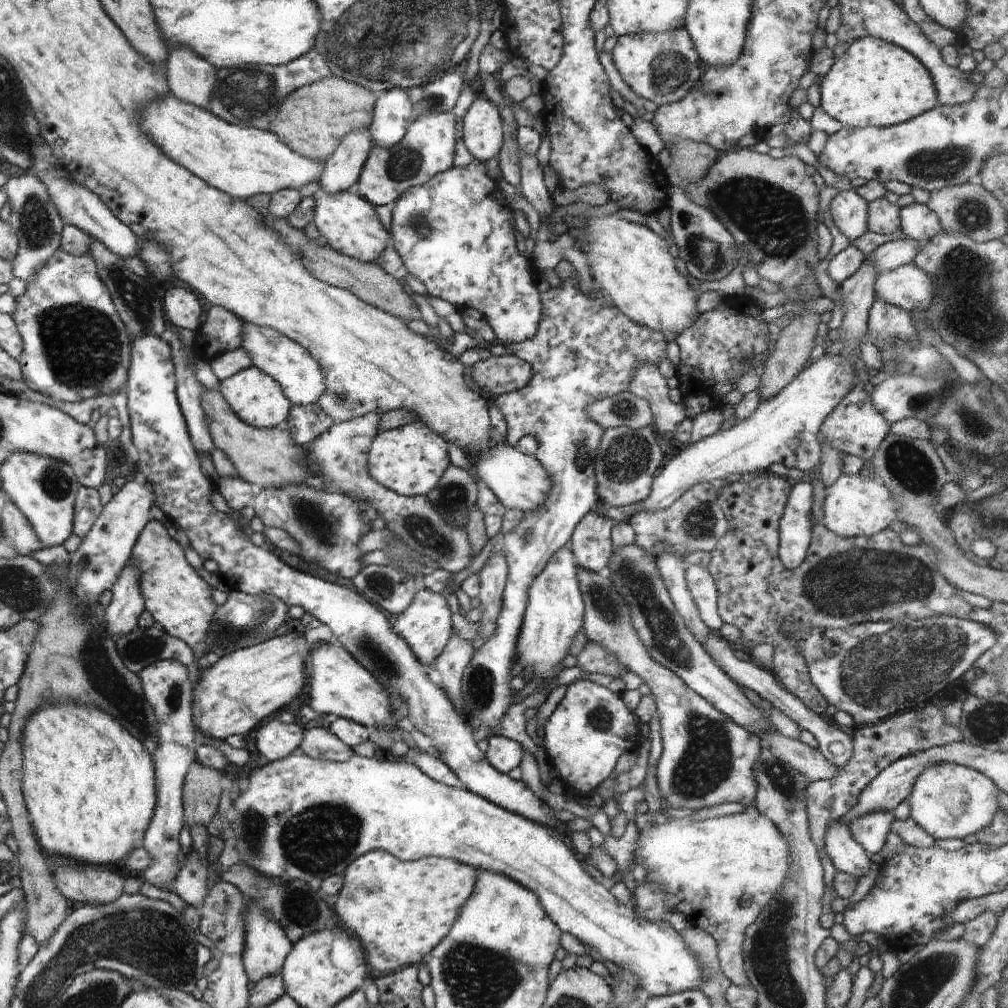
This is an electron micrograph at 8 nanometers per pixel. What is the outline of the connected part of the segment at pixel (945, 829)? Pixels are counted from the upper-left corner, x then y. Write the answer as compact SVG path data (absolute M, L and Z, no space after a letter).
M940 763L927 768L916 779L907 798L910 817L936 841L963 839L968 834L980 832L992 822L999 811L1000 792L994 781L980 771L954 763Z

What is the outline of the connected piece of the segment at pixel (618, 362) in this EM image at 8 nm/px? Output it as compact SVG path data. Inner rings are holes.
M574 277L562 279L556 287L550 287L541 293L541 315L538 330L528 340L507 344L507 354L525 360L532 369L531 379L521 389L504 393L494 399L500 408L507 424L505 444L516 447L523 436L532 436L537 442L533 454L544 470L553 480L553 490L547 496L543 507L523 514L523 519L505 536L504 551L508 565L508 575L503 590L503 607L500 611L494 636L486 643L477 644L474 656L464 669L461 680L461 700L468 712L468 718L475 721L476 726L485 724L490 728L504 720L503 716L510 703L514 702L515 692L511 689L512 660L516 657L518 633L526 608L527 590L532 581L541 573L558 550L568 544L571 534L582 517L600 503L597 495L595 477L595 458L603 437L602 428L587 413L591 404L606 397L628 391L633 376L642 365L657 366L667 357L668 341L663 333L653 331L632 322L612 302L610 296L604 294L600 299L588 299L579 287L579 279Z

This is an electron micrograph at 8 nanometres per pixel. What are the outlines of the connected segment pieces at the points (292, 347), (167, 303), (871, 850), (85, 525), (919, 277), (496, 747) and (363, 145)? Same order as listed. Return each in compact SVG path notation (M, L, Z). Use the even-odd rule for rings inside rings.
M248 321L241 322L241 347L260 372L271 376L282 387L282 392L293 405L305 409L314 407L325 389L322 369L310 353L275 328L263 327Z
M173 287L165 294L166 296L162 300L168 322L177 328L196 330L200 326L198 320L202 314L202 306L195 292L188 290L188 288Z
M879 810L854 817L848 825L853 839L872 857L885 847L894 819L893 811Z
M82 487L78 491L75 508L74 534L82 538L101 515L103 506L100 504L98 490L92 487Z
M914 262L898 268L882 271L873 284L875 300L883 300L888 304L912 312L914 309L925 307L933 299L933 284L926 271L918 268Z
M492 735L489 739L489 747L485 752L488 762L498 772L510 772L519 766L523 759L523 748L518 741L514 741L502 735Z
M368 128L346 135L333 154L324 161L319 178L320 187L331 195L350 191L350 187L357 184L373 147Z

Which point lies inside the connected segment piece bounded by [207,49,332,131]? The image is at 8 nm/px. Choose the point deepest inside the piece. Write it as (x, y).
(245, 94)

